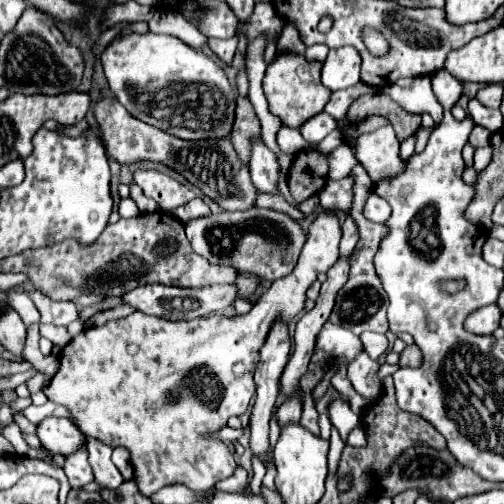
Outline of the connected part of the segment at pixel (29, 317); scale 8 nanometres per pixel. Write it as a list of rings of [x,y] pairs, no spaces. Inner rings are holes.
[[[10,294],[8,300],[10,300],[10,306],[20,314],[20,318],[24,320],[26,326],[32,326],[32,324],[40,322],[40,312],[38,312],[38,308],[34,306],[34,302],[28,296]]]

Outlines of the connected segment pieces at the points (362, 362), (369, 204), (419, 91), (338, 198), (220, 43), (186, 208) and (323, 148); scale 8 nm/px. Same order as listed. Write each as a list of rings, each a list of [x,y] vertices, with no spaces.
[[[360,352],[348,366],[348,378],[356,392],[364,398],[376,398],[380,394],[378,380],[378,362],[372,360],[366,352]]]
[[[370,194],[370,198],[366,200],[366,206],[364,206],[364,216],[368,220],[372,220],[372,222],[386,222],[390,212],[392,212],[390,204],[384,198],[380,198],[376,194]]]
[[[418,76],[412,86],[400,88],[396,84],[386,86],[384,94],[388,94],[398,106],[406,108],[408,112],[422,114],[428,112],[434,118],[434,124],[438,126],[442,120],[442,106],[438,104],[432,86],[430,86],[430,76]]]
[[[328,180],[318,194],[320,206],[324,210],[350,210],[352,204],[352,180]]]
[[[238,36],[228,38],[228,40],[218,40],[218,38],[210,38],[208,46],[214,54],[218,54],[220,60],[224,60],[226,64],[230,64],[230,60],[234,58],[234,52],[238,48]]]
[[[194,198],[194,200],[190,200],[188,204],[184,204],[184,206],[176,208],[176,210],[172,210],[170,214],[176,216],[180,222],[184,222],[184,220],[190,220],[190,218],[206,216],[208,212],[210,212],[210,208],[208,208],[200,198]]]
[[[335,129],[332,131],[318,146],[315,147],[315,150],[321,153],[329,153],[332,150],[336,149],[342,144],[342,135],[340,131]]]

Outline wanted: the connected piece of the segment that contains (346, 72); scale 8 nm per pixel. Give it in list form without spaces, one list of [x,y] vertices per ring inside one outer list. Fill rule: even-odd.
[[[352,46],[328,52],[322,66],[322,84],[334,90],[344,90],[360,82],[360,54]]]

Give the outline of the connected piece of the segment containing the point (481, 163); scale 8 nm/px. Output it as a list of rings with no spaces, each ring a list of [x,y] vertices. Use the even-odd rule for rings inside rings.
[[[490,146],[478,148],[478,150],[474,152],[474,170],[476,170],[476,172],[482,172],[482,170],[488,166],[490,158],[492,158],[492,148],[490,148]]]

